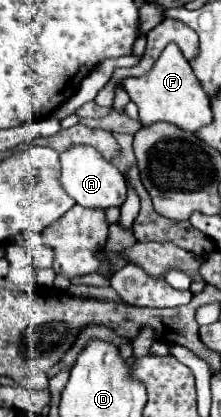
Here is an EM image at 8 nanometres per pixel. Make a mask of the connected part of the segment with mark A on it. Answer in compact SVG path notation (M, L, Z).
M75 144L59 154L61 162L61 174L59 184L65 186L65 192L81 206L87 208L109 208L109 206L121 206L127 194L125 178L119 172L117 166L113 166L107 158L103 158L101 152L97 152L93 146L87 144Z

